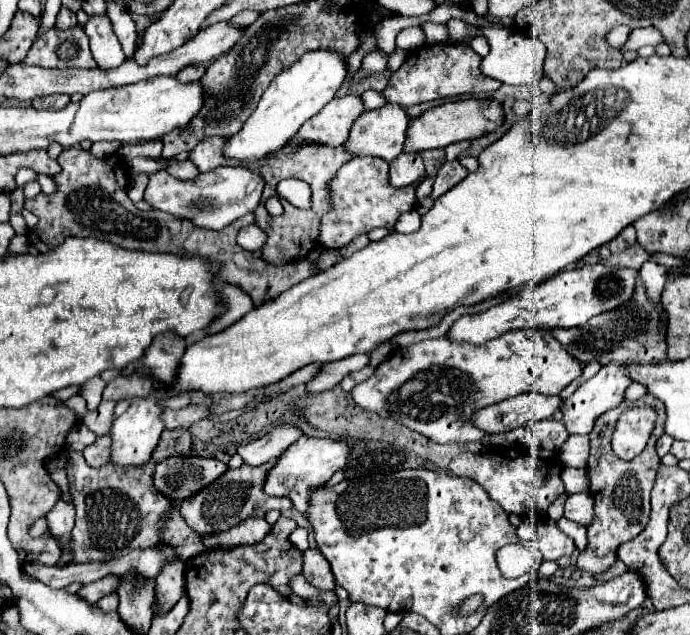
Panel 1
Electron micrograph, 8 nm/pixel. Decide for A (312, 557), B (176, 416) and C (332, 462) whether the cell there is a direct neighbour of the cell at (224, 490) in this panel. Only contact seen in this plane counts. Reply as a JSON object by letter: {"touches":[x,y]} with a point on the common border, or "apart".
{"A":"apart","B":"apart","C":{"touches":[273,495]}}

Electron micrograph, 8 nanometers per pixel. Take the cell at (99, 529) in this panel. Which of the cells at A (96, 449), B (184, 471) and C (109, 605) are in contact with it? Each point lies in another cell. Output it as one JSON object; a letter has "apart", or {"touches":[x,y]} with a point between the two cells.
{"A":{"touches":[91,465]},"B":{"touches":[157,489]},"C":"apart"}

